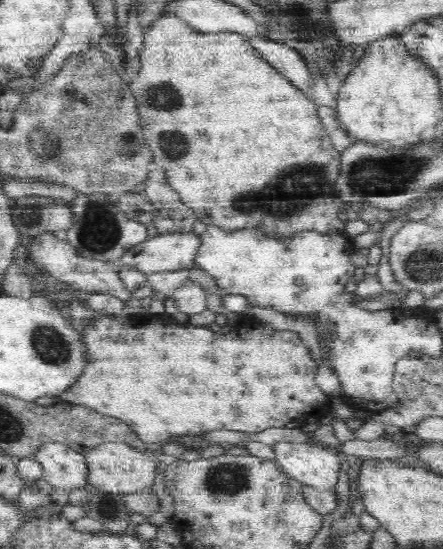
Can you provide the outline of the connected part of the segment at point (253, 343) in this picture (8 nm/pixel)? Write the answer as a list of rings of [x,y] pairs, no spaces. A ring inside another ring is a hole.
[[[97,315],[80,333],[89,362],[59,398],[133,424],[132,431],[147,444],[165,442],[169,434],[201,435],[211,430],[263,432],[275,427],[297,429],[313,410],[329,402],[329,395],[315,383],[318,365],[303,340],[294,331],[275,330],[266,323],[251,328],[245,338],[236,335],[229,338],[211,332],[207,326],[178,324],[165,316]]]

